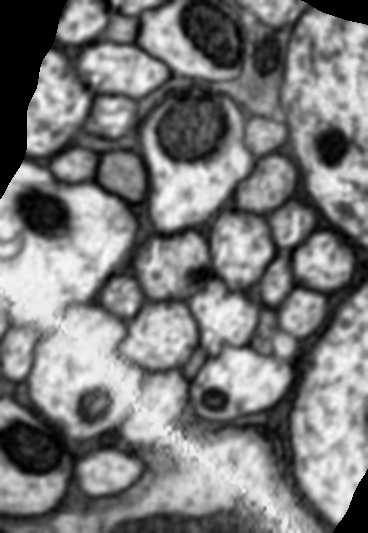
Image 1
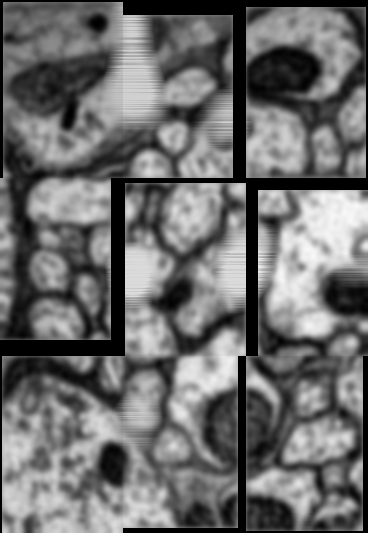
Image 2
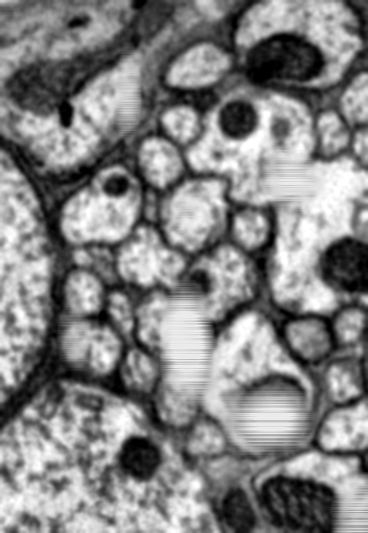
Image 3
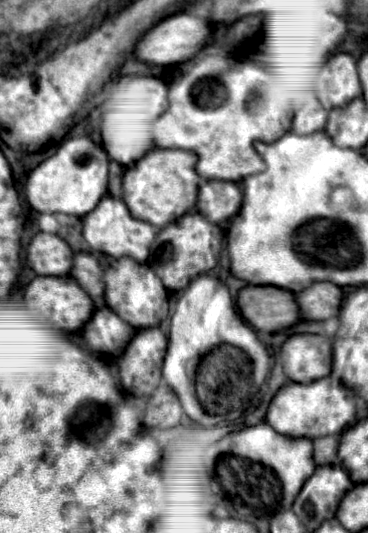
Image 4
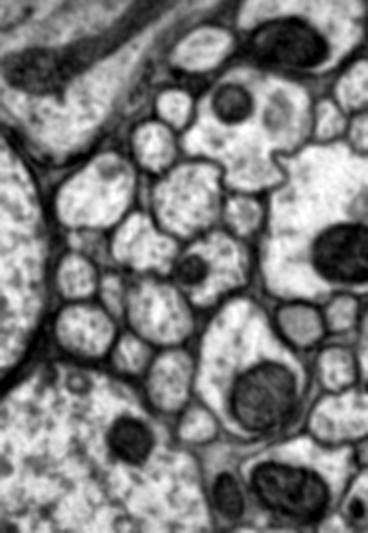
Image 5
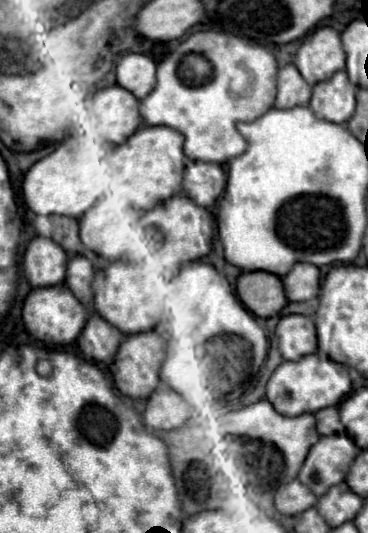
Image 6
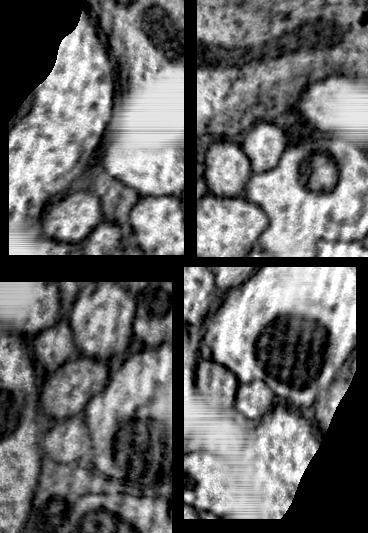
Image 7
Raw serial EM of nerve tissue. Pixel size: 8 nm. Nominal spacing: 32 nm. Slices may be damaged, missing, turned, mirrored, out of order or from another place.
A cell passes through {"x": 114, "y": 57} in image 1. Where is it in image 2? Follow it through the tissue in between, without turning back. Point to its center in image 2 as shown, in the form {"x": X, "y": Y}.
{"x": 325, "y": 439}

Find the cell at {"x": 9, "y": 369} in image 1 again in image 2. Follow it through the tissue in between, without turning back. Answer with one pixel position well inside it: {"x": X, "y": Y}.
{"x": 327, "y": 153}

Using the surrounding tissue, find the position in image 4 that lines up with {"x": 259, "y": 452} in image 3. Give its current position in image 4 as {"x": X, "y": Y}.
{"x": 210, "y": 423}

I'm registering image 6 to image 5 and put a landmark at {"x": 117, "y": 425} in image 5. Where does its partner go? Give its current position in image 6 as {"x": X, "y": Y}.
{"x": 84, "y": 410}

